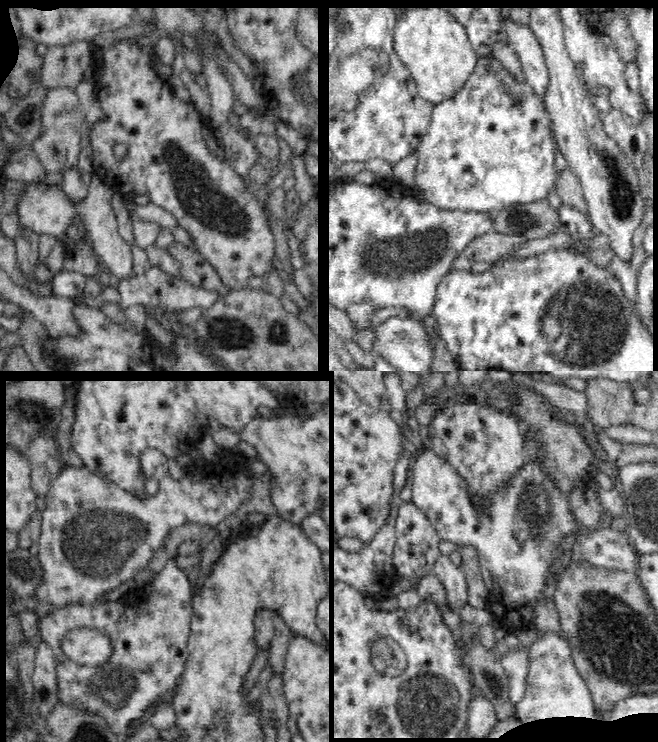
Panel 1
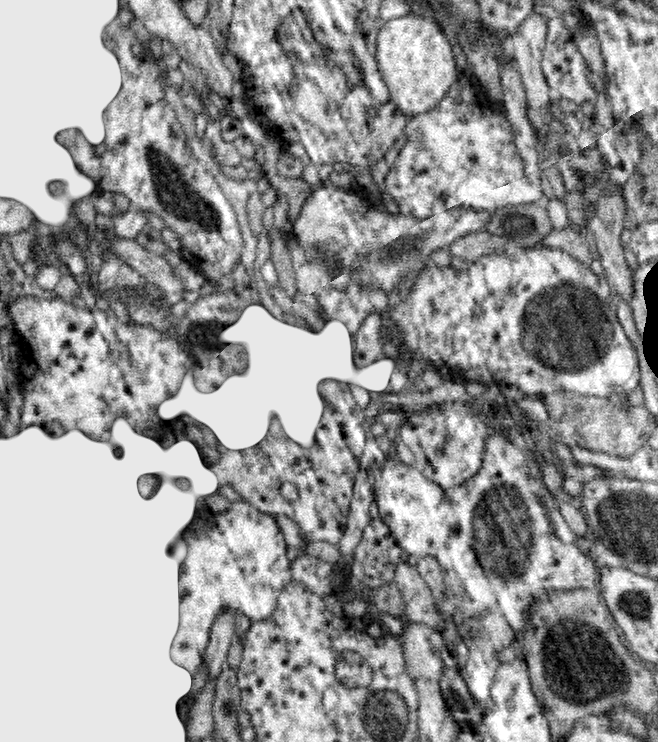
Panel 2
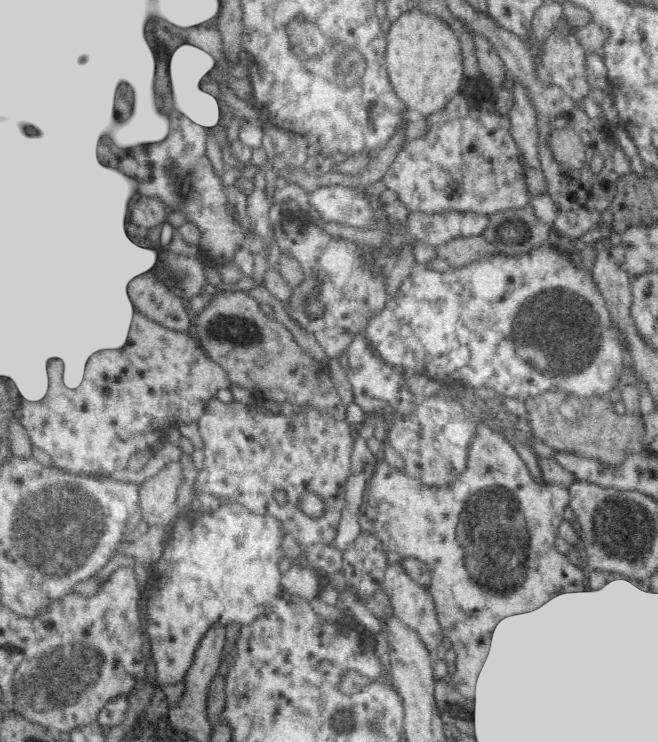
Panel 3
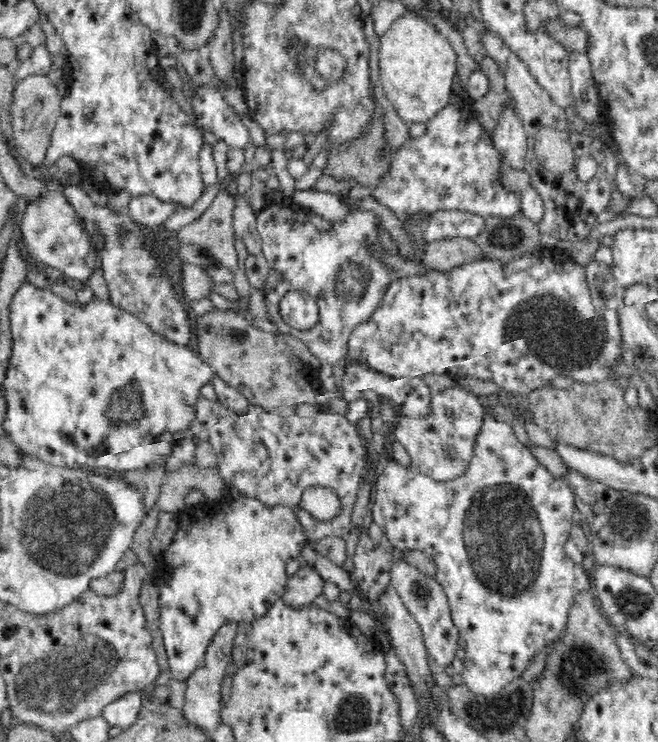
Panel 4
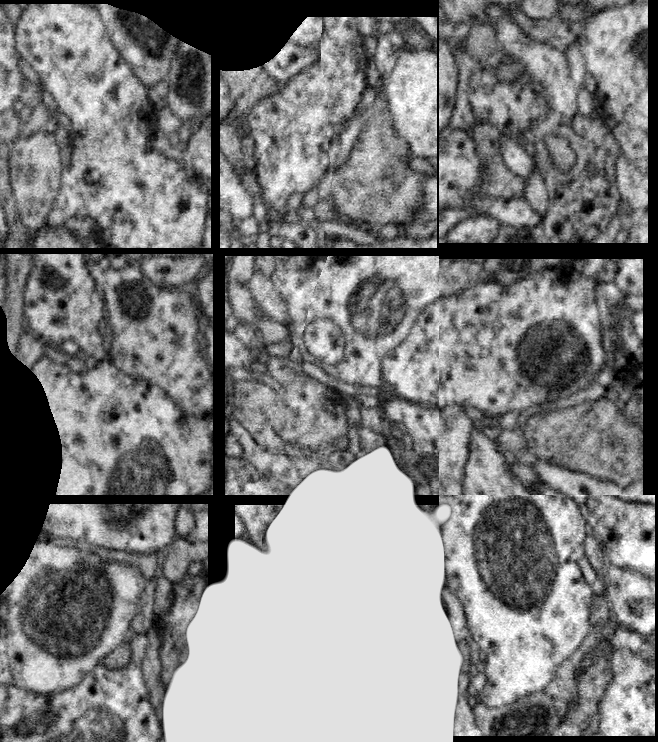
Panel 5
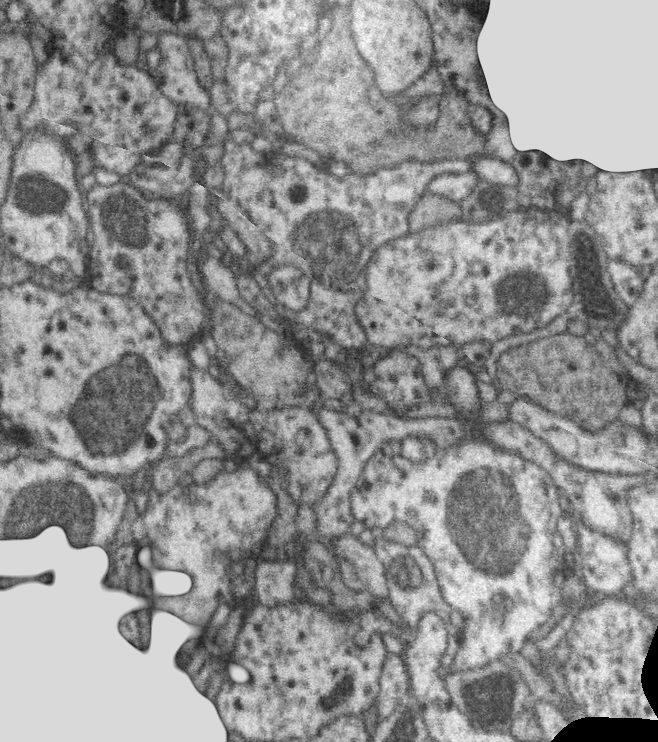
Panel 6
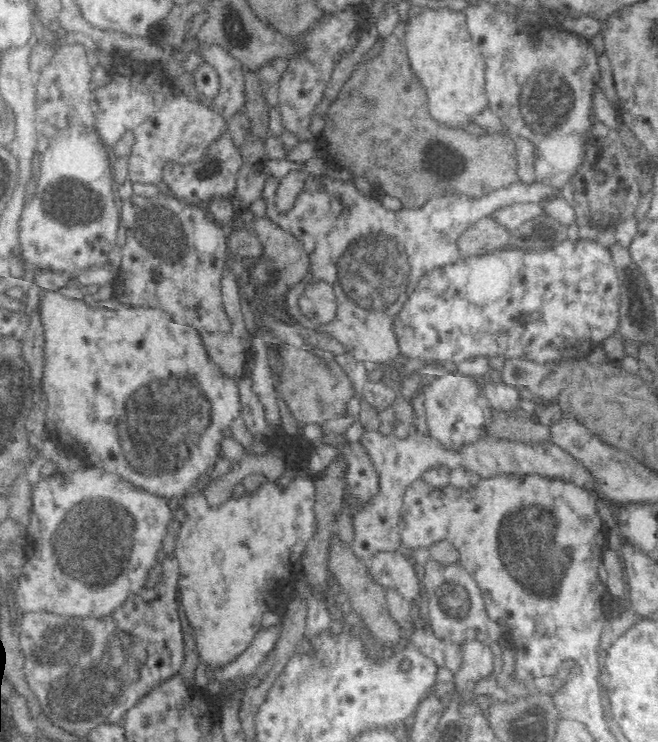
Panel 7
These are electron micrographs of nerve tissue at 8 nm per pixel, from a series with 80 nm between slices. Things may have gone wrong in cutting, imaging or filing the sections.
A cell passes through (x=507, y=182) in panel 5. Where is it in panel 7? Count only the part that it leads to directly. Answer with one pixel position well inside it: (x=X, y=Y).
(x=380, y=127)

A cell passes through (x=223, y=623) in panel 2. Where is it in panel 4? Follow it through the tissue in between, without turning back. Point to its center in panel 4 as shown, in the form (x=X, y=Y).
(x=203, y=706)

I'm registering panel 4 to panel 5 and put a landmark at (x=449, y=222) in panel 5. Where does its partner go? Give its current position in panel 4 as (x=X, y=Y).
(x=440, y=212)

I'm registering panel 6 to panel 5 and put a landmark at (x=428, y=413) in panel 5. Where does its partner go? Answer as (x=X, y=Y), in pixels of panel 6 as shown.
(x=394, y=361)

